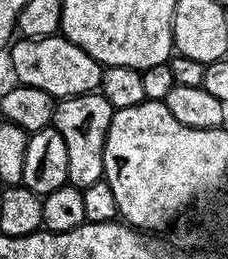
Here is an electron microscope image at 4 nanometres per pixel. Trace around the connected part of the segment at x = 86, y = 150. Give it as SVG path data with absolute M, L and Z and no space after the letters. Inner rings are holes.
M100 91L66 96L56 101L52 127L57 129L63 142L67 142L67 170L72 187L84 190L104 177L103 150L114 111L111 102L107 102Z

